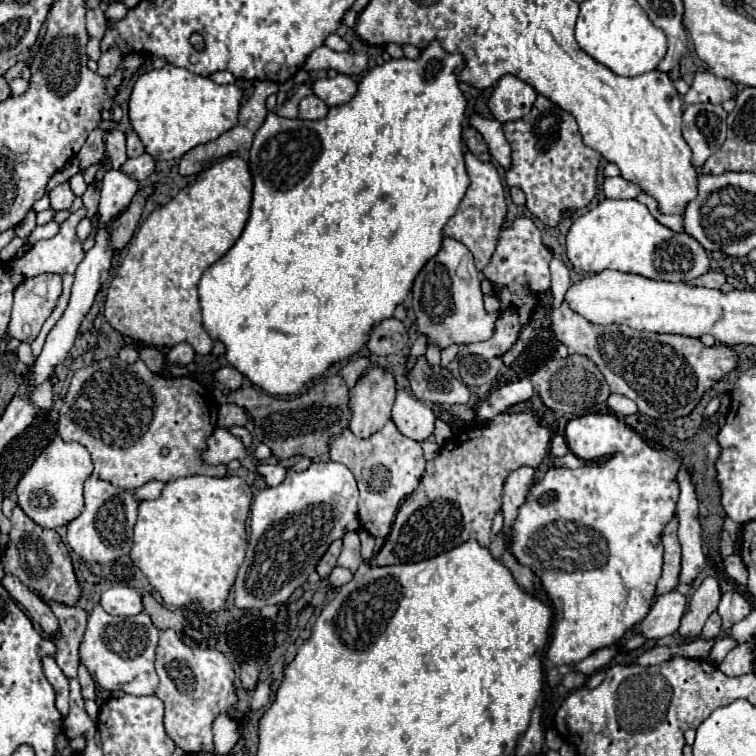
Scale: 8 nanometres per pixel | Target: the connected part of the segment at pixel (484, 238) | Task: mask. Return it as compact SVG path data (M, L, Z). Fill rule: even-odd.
M466 152L464 154L466 158L466 170L468 170L468 176L470 176L470 186L466 190L466 196L462 198L460 206L458 206L458 212L446 222L444 226L444 236L456 240L456 242L462 242L474 256L474 264L478 270L482 270L496 246L498 246L498 240L500 240L500 232L504 230L504 222L506 222L506 196L504 196L504 188L502 188L502 180L496 172L496 168L488 162L480 162L472 152Z

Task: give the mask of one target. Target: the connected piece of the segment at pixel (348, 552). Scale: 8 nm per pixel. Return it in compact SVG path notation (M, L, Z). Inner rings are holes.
M346 532L342 538L342 552L338 556L338 564L342 568L348 568L352 572L356 572L356 568L360 566L360 538L356 532Z

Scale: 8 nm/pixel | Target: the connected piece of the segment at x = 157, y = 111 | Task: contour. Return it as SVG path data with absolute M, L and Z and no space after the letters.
M164 66L162 70L144 72L130 96L130 126L140 136L148 154L156 160L178 160L188 150L216 140L232 130L238 122L238 110L244 98L244 88L238 84L220 86L210 78L188 72L186 68Z

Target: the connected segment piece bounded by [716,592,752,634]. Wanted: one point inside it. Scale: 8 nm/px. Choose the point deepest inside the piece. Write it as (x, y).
(733, 607)

